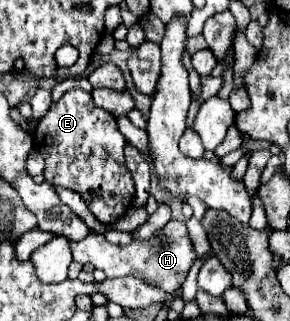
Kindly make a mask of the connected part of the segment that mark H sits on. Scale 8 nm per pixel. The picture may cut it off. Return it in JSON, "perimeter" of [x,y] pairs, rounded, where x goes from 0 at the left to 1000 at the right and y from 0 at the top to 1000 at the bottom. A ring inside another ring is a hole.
{"perimeter":[[[586,685],[572,710],[517,741],[510,754],[455,754],[441,766],[400,766],[379,760],[352,729],[303,729],[276,754],[241,754],[255,810],[276,822],[317,822],[338,841],[359,841],[372,866],[407,866],[407,860],[469,860],[503,872],[510,885],[531,885],[572,910],[600,910],[628,891],[628,879],[648,860],[655,829],[676,810],[662,754],[648,741],[648,717],[634,692]]]}

